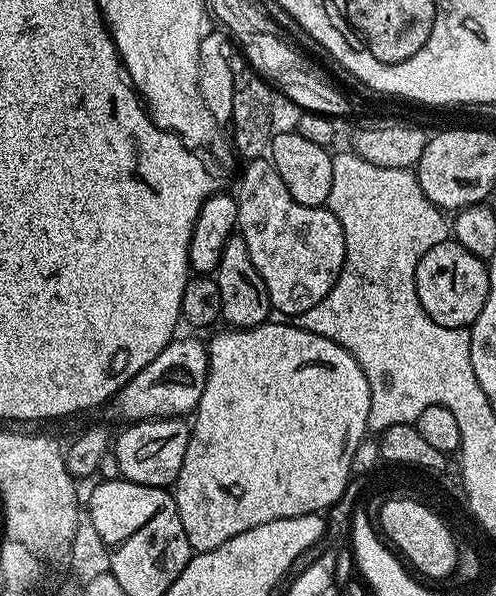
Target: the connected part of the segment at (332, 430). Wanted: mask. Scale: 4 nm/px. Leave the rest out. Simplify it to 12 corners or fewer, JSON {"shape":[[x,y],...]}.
{"shape":[[207,340],[171,488],[194,553],[324,513],[366,439],[353,355]]}

